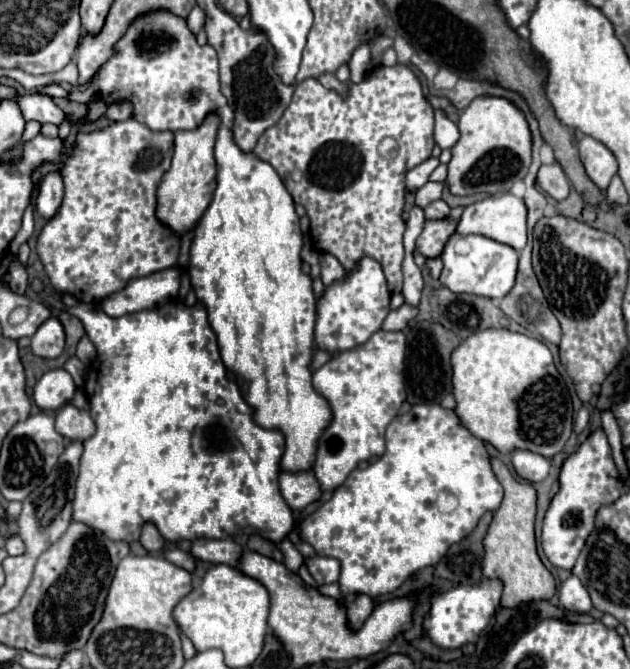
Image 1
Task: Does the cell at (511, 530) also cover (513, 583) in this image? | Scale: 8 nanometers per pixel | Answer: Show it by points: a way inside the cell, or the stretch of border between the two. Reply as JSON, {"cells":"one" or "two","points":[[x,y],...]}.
{"cells":"one","points":[[508,560],[509,578]]}

